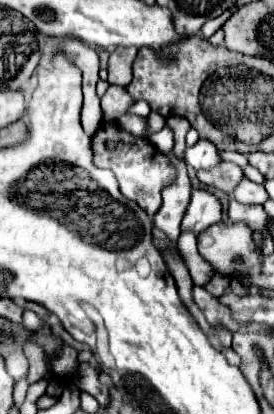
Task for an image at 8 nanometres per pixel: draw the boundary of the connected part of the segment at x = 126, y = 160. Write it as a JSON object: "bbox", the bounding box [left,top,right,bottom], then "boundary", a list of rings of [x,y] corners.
{"bbox":[93,86,173,216],"boundary":[[[123,86],[107,88],[105,96],[101,98],[103,120],[101,120],[99,130],[93,136],[93,164],[97,168],[113,170],[113,174],[119,182],[121,194],[127,196],[129,200],[135,200],[145,212],[149,212],[149,216],[153,216],[161,206],[161,190],[169,182],[169,176],[173,176],[173,168],[171,168],[169,160],[163,160],[163,154],[157,148],[153,148],[153,144],[149,140],[131,136],[129,132],[119,128],[117,118],[121,114],[125,114],[133,104],[135,104],[135,100],[131,100],[131,96],[127,94],[127,90]]]}

